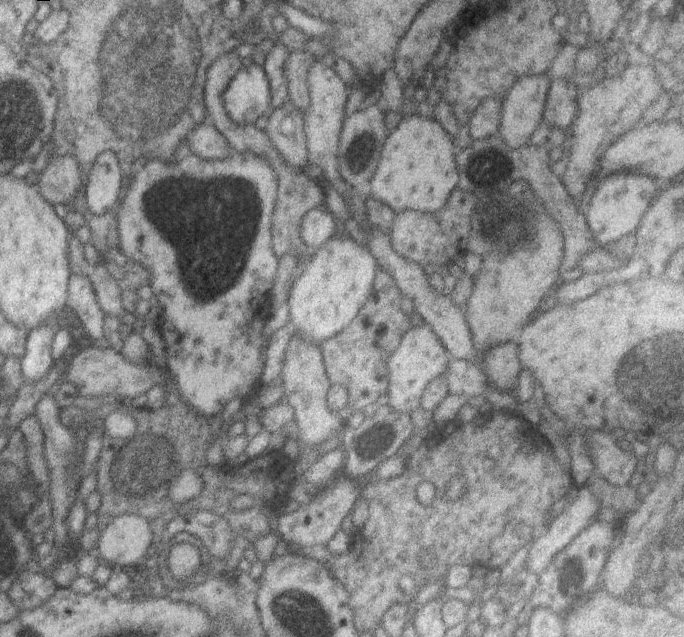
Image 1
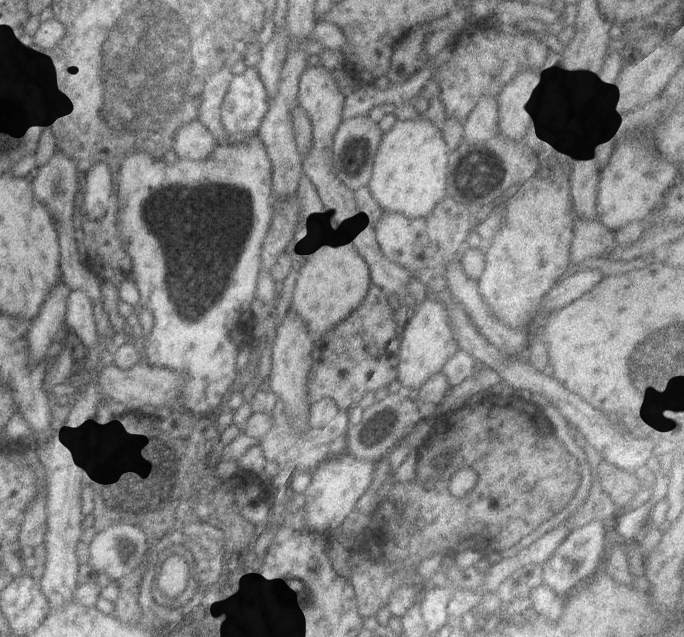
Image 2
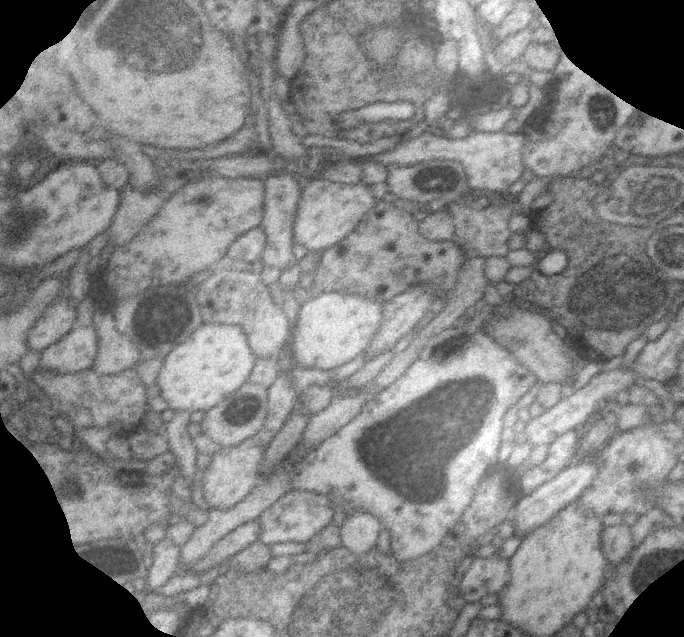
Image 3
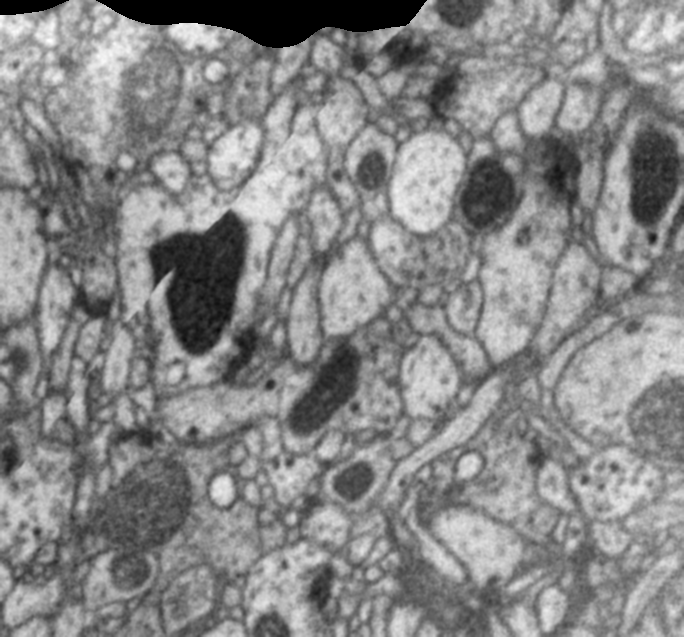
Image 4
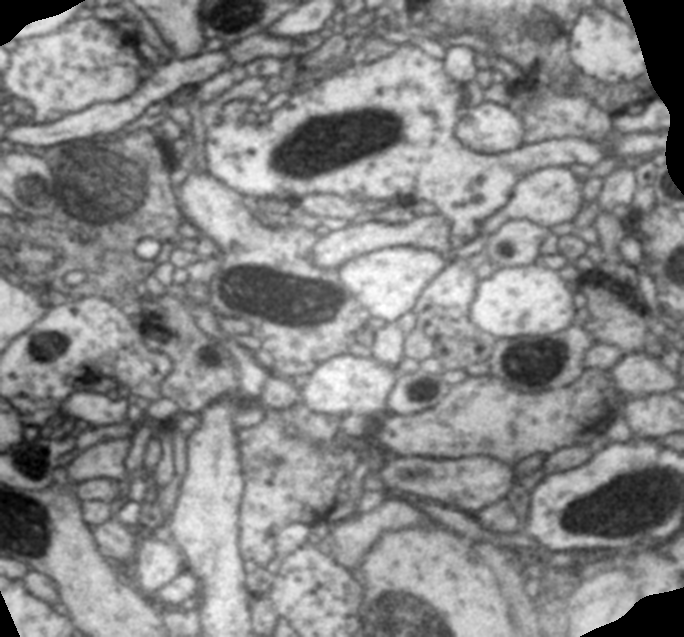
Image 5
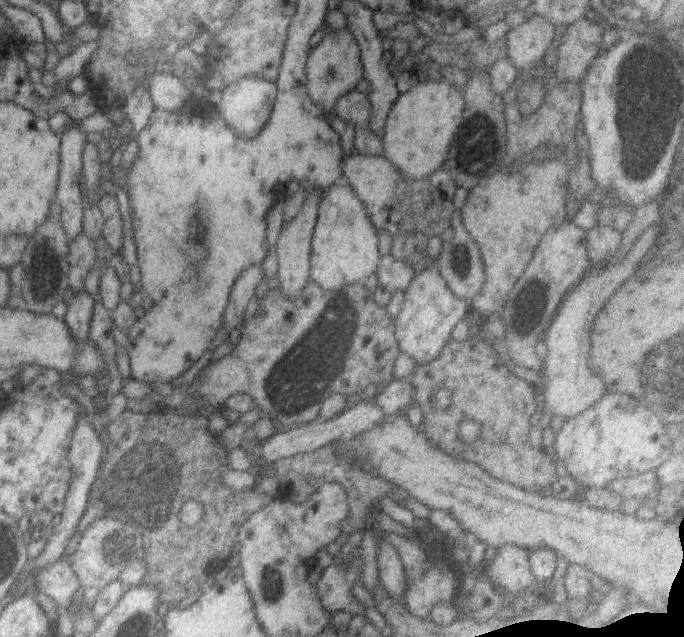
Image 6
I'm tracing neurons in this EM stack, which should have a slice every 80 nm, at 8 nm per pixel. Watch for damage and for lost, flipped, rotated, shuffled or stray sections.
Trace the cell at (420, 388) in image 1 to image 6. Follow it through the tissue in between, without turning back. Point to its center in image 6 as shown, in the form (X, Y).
(423, 330)

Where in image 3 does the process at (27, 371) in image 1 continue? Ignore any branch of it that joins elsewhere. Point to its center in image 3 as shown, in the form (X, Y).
(533, 510)

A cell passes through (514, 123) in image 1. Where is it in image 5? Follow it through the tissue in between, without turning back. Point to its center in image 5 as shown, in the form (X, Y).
(635, 376)

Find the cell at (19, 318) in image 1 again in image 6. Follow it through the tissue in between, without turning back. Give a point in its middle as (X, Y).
(16, 168)

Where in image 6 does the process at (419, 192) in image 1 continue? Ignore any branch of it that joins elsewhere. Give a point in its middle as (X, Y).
(418, 133)

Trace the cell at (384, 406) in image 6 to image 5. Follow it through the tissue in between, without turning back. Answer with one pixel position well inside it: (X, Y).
(281, 395)

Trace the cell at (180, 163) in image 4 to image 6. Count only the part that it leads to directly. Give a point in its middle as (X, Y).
(169, 94)

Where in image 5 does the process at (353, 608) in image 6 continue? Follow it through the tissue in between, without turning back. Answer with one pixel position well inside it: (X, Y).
(96, 409)

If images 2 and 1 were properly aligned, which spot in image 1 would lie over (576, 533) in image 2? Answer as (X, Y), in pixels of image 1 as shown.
(567, 544)

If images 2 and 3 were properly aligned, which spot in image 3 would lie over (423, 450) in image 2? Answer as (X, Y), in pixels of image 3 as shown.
(407, 130)

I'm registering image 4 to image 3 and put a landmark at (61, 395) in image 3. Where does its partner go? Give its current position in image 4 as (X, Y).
(522, 75)

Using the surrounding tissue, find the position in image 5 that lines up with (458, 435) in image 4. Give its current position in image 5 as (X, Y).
(297, 438)

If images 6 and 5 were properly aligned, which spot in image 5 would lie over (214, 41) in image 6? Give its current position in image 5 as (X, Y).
(529, 76)

